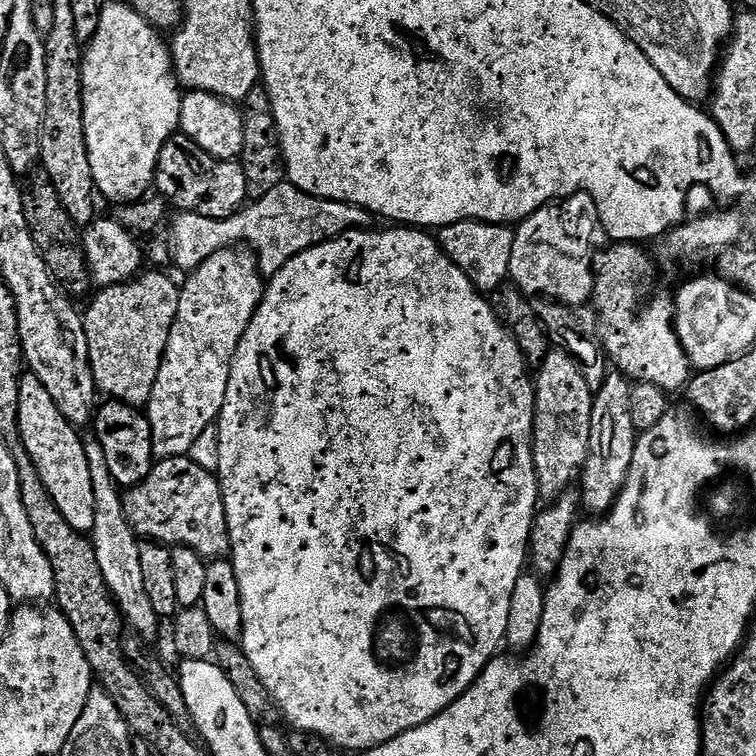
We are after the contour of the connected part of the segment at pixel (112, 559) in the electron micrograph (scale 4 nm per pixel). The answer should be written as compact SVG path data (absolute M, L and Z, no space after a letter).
M94 438L85 439L84 453L90 470L90 482L94 486L94 526L90 539L94 554L98 558L98 570L102 570L108 592L115 600L127 627L131 631L133 628L141 636L141 641L152 640L162 620L157 616L154 606L150 606L150 597L146 595L146 582L142 582L141 541L126 518L122 492L112 481L110 466L106 466L106 454L102 454L102 446Z

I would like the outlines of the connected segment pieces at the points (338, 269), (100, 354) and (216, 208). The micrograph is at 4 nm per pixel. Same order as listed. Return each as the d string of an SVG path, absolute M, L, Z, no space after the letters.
M384 226L384 227L388 227L388 228L384 228L384 229L382 229L382 230L381 230L381 232L376 232L376 231L377 231L377 230L357 230L357 231L355 231L355 232L347 232L347 233L346 233L346 234L342 234L342 235L341 235L341 236L339 236L339 237L338 237L338 238L334 238L334 239L333 239L333 240L327 240L327 241L326 241L326 242L322 242L322 243L321 243L321 244L319 244L319 245L318 245L318 246L314 246L314 247L313 247L313 248L311 248L311 249L310 249L310 250L306 250L306 251L305 251L305 252L303 252L303 253L302 253L302 254L298 254L298 255L297 255L297 256L295 256L295 257L294 257L294 258L290 258L290 262L286 262L286 266L282 266L282 267L281 267L281 268L280 268L280 269L279 269L279 270L277 270L277 272L276 272L276 273L274 273L274 274L273 274L273 276L272 276L272 277L270 277L270 279L269 279L269 280L268 280L268 281L267 281L267 284L266 284L266 287L265 287L265 289L264 289L264 299L263 299L263 300L261 300L261 301L260 301L260 305L259 305L259 306L258 306L258 310L257 310L257 311L256 311L256 313L255 313L255 314L254 314L254 318L253 318L253 319L252 319L252 321L251 321L251 322L250 322L250 326L246 326L246 334L245 334L245 335L244 335L244 337L243 337L243 338L241 338L241 340L240 340L240 341L239 341L239 342L238 342L238 350L234 350L234 358L233 358L233 359L232 359L232 365L231 365L231 366L230 366L230 378L229 378L229 379L228 379L228 385L227 385L227 386L226 386L226 402L225 402L225 403L224 403L224 405L223 405L223 406L222 406L222 410L221 410L221 411L220 411L220 418L219 418L219 421L218 421L218 427L219 427L219 430L220 430L220 433L219 433L219 434L218 434L218 466L217 466L217 467L216 467L216 472L217 472L217 473L218 473L218 479L219 479L219 482L220 482L220 489L221 489L221 490L222 490L222 498L223 498L223 499L224 499L224 505L225 505L225 506L226 506L226 522L227 522L227 523L228 523L228 543L229 543L229 545L230 545L230 559L231 559L231 562L232 562L232 565L233 565L233 566L234 566L234 574L238 574L238 590L239 590L239 591L240 591L240 605L241 605L241 606L242 606L242 626L243 626L243 627L244 627L244 634L243 634L243 637L242 637L242 647L243 647L243 650L244 650L244 653L245 653L245 654L246 654L246 658L250 658L250 666L254 666L254 674L258 674L258 678L262 678L262 686L266 686L266 690L267 690L267 691L268 691L268 692L269 692L269 693L270 693L270 694L271 694L271 696L272 696L272 702L273 702L273 705L275 705L275 707L276 707L276 708L277 708L277 709L278 709L278 712L279 712L279 715L280 715L280 712L281 712L281 714L282 714L282 715L284 715L284 716L285 716L285 718L286 718L286 719L288 719L288 720L289 720L289 722L290 722L290 723L292 723L292 725L291 725L291 727L292 727L292 728L293 728L293 729L295 729L295 731L297 731L297 732L307 732L307 733L308 733L308 735L309 735L309 736L321 736L321 738L323 738L323 740L326 740L326 741L328 741L328 743L329 743L329 744L331 744L331 745L333 745L333 746L335 746L335 747L336 747L336 748L337 748L337 749L340 749L340 748L349 748L349 750L350 750L350 751L352 751L352 752L360 752L360 754L364 754L364 753L367 753L367 751L368 751L368 749L369 749L369 748L377 748L377 747L378 747L378 746L382 746L382 745L383 745L383 744L385 744L385 743L386 743L386 742L390 742L390 741L391 741L391 740L393 740L393 739L394 739L394 738L398 738L398 737L399 737L399 736L401 736L401 735L402 735L402 733L404 733L404 732L405 732L405 731L406 731L406 730L410 730L410 729L411 729L411 728L417 728L417 727L418 727L418 726L422 726L422 725L423 725L423 724L425 724L425 723L426 723L426 722L430 722L430 721L431 721L431 720L433 720L433 718L435 718L435 717L436 717L436 716L437 716L437 715L438 715L438 713L440 713L440 712L441 712L441 711L442 711L442 710L446 710L446 709L447 709L447 708L448 708L448 707L449 707L449 706L450 706L450 705L451 705L451 704L452 704L452 703L453 703L453 702L455 702L455 700L457 700L457 698L459 698L459 696L461 696L461 695L462 695L462 694L463 694L463 692L465 692L465 691L466 691L466 689L468 689L468 688L469 688L469 686L471 686L471 684L472 684L472 683L473 683L473 682L475 682L475 680L477 680L477 678L478 678L478 677L479 677L479 676L480 676L480 671L481 671L481 670L483 670L483 669L484 669L484 667L485 667L485 666L486 666L486 665L488 665L488 664L489 664L489 662L491 662L491 660L493 660L493 658L494 658L494 657L495 657L495 656L496 656L496 655L497 655L497 653L499 653L499 652L500 652L500 651L501 651L501 648L502 648L502 645L503 645L503 644L504 644L504 643L505 643L505 640L506 640L506 626L507 626L507 625L508 625L508 623L509 623L509 622L510 622L510 594L514 594L514 586L515 586L515 585L516 585L516 583L517 583L517 582L518 582L518 578L519 578L519 577L520 577L520 576L521 576L521 575L522 575L522 573L523 573L523 572L524 572L524 571L525 571L525 568L526 568L526 561L527 561L527 558L528 558L528 539L529 539L529 538L530 538L530 534L531 534L531 533L532 533L532 522L533 522L533 520L535 520L535 518L536 518L536 513L537 513L537 511L538 511L538 493L537 493L537 491L536 491L536 471L535 471L535 470L534 470L534 458L533 458L533 457L532 457L532 414L533 414L533 412L535 412L535 411L536 411L536 394L535 394L535 391L534 391L534 380L533 380L533 377L532 377L532 376L531 376L531 375L530 375L530 368L529 368L529 365L527 365L527 364L525 364L525 363L524 363L524 355L523 355L523 354L522 354L522 353L521 353L521 352L520 352L520 351L519 351L519 350L518 350L518 346L517 346L517 345L516 345L516 343L515 343L515 342L514 342L514 338L513 338L513 337L512 337L512 336L511 336L511 334L509 334L509 332L508 332L508 331L507 331L507 330L505 330L505 328L504 328L504 327L502 327L502 326L501 326L501 325L500 325L500 323L499 323L499 322L498 322L498 318L497 318L497 317L496 317L496 315L495 315L495 314L494 314L494 310L493 310L493 309L492 309L492 305L491 305L491 303L489 303L489 301L488 301L488 300L487 300L487 299L485 299L485 297L484 297L484 296L483 296L483 295L482 295L482 293L481 293L481 292L479 292L479 290L477 290L477 289L476 289L476 287L474 287L474 286L473 286L473 285L472 285L472 283L471 283L471 282L470 282L470 278L466 278L466 274L465 274L465 273L464 273L464 272L463 272L463 270L461 270L461 268L459 268L459 267L458 267L458 266L454 266L454 262L453 262L453 261L452 261L452 260L451 260L451 259L450 259L450 257L448 257L448 256L447 256L447 255L446 255L446 253L445 253L445 252L443 252L443 250L441 250L441 248L440 248L440 242L439 242L439 239L437 239L437 237L436 237L436 236L435 236L435 235L432 235L432 234L429 234L429 233L428 233L428 232L427 232L427 231L424 231L424 230L421 230L421 229L420 229L420 228L419 228L419 227L416 227L416 226Z
M148 272L128 280L124 284L115 284L101 288L91 297L92 305L83 313L86 342L88 343L88 361L92 367L97 393L104 392L109 401L133 406L147 405L162 366L164 351L178 314L180 288L164 272Z
M182 134L171 136L166 146L162 146L154 188L173 209L215 220L230 218L241 211L248 200L244 167L237 161L219 160L206 154L202 146L190 142L190 138Z

